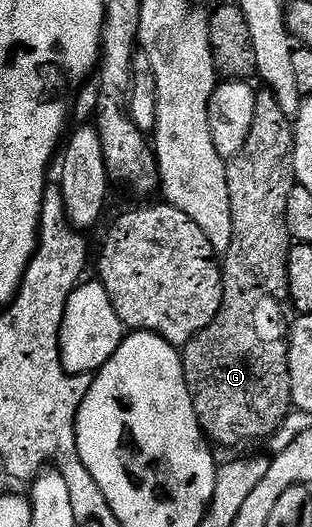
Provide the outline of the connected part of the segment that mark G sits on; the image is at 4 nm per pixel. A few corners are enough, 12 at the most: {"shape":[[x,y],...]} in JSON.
{"shape":[[258,93],[226,163],[222,306],[181,346],[215,446],[292,412],[291,118]]}

